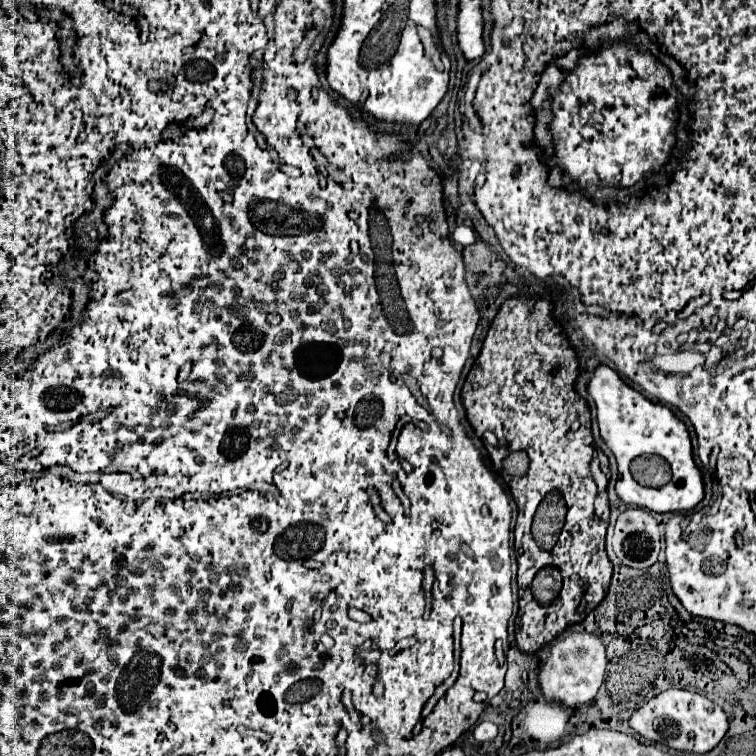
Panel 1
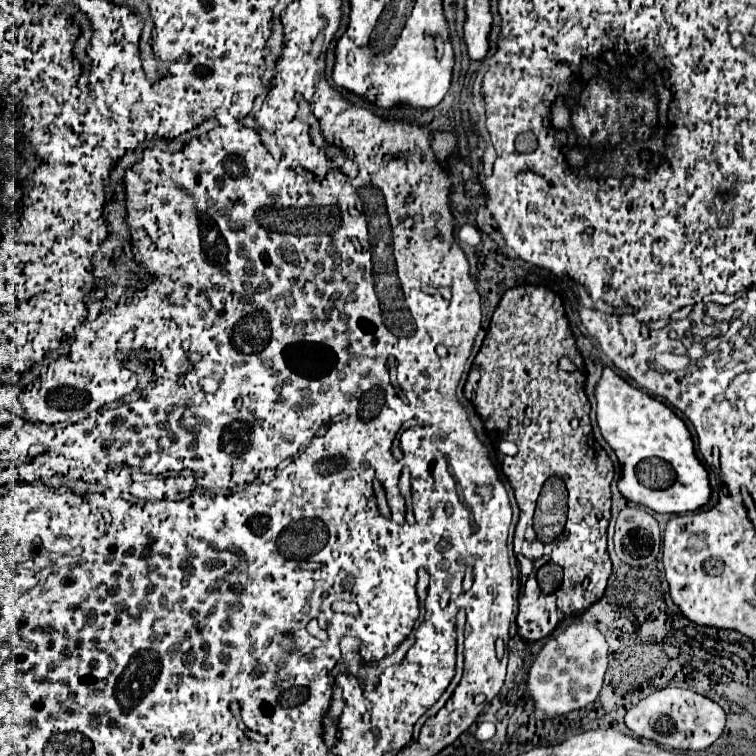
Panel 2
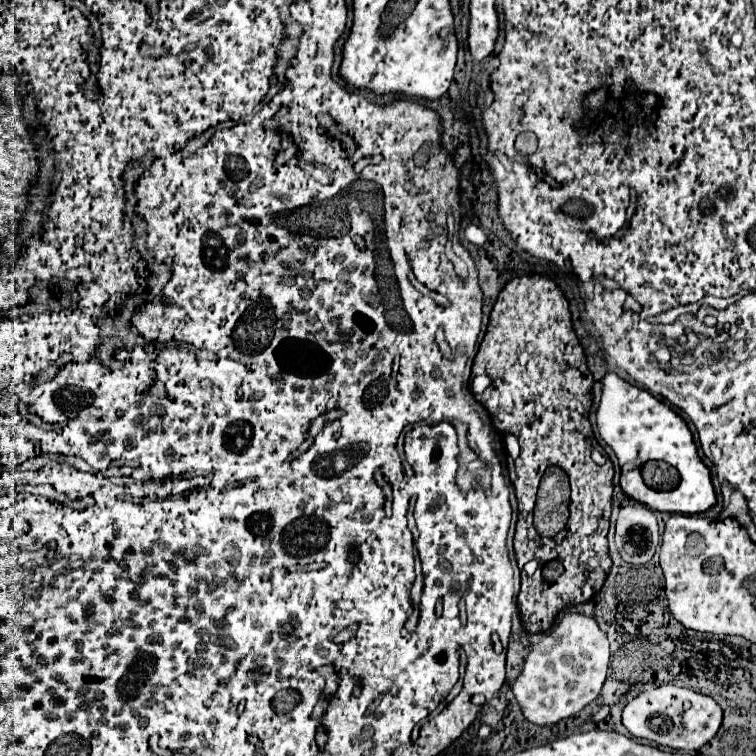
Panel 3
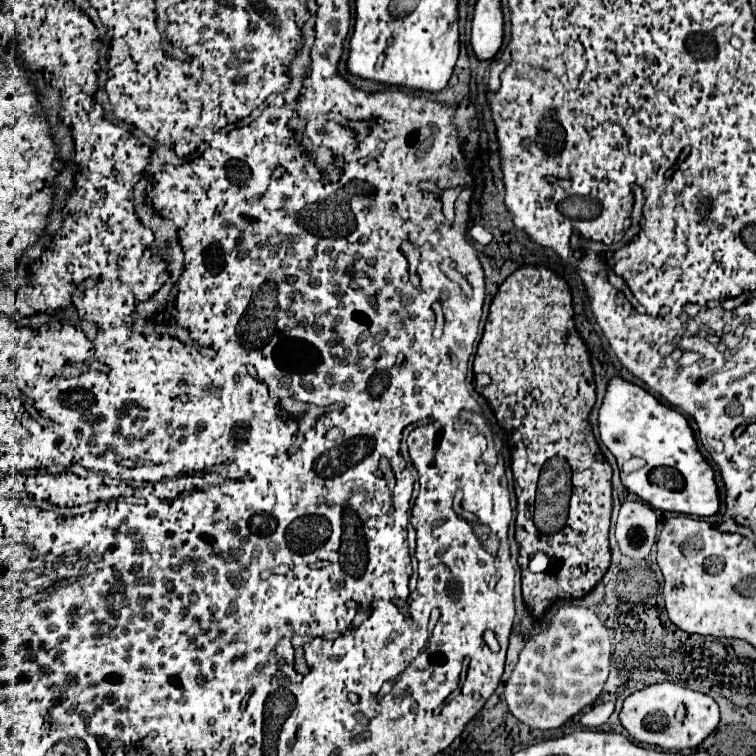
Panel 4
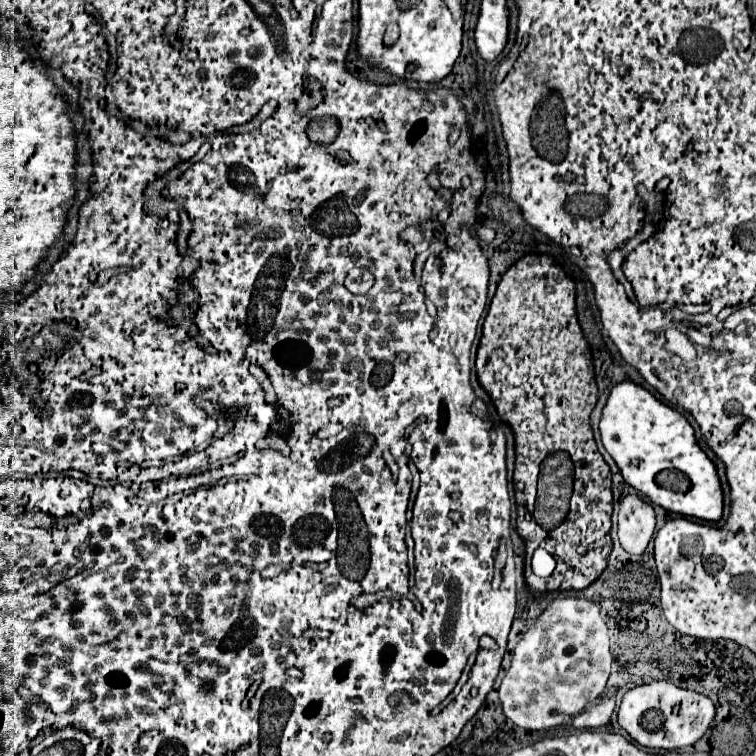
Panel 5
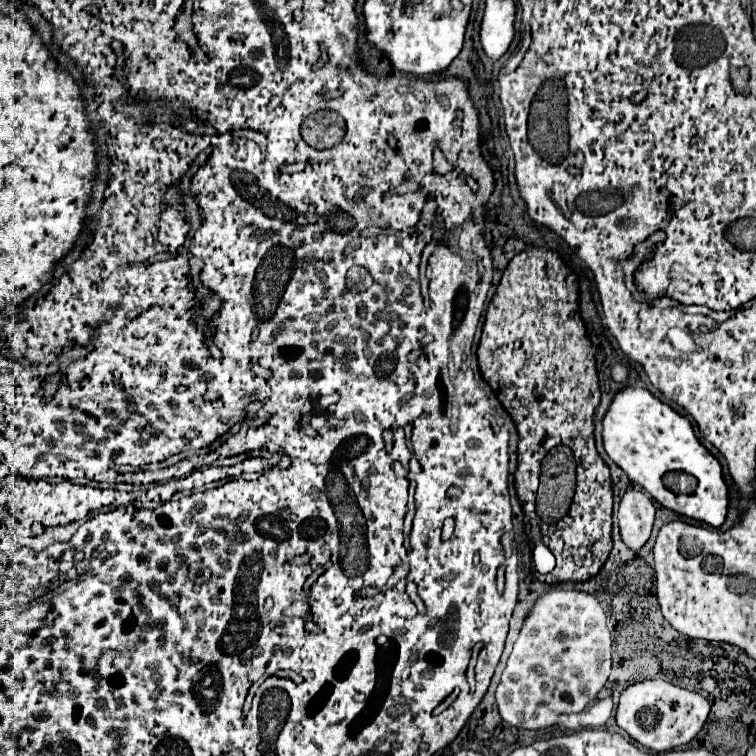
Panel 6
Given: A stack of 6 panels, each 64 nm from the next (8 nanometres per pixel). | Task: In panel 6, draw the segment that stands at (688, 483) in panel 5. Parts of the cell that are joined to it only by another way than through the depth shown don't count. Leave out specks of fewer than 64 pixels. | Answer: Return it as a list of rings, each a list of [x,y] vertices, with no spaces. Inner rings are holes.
[[[624,386],[616,392],[602,420],[602,438],[606,454],[660,506],[716,528],[722,526],[728,512],[728,490],[722,468],[696,440],[688,418],[656,400],[646,388]]]

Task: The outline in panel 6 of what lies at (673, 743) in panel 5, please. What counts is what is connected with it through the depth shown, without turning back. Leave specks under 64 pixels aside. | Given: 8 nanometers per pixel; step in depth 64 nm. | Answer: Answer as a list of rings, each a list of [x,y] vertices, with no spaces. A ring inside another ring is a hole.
[[[644,680],[628,686],[620,694],[616,722],[638,744],[654,752],[666,752],[676,746],[684,746],[698,736],[710,714],[710,702],[690,690],[678,688],[664,680]]]

